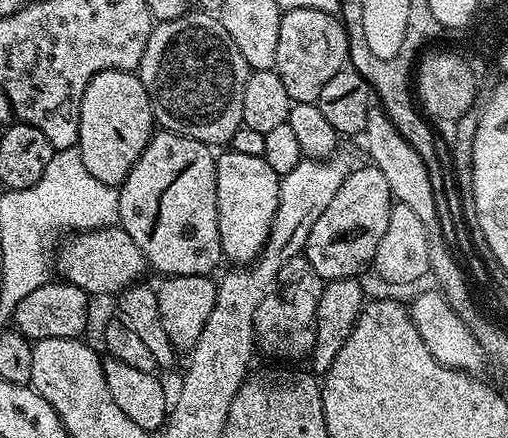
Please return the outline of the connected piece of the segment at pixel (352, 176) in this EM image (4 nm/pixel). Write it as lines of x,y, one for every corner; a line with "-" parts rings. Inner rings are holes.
365,163
361,169
353,168
349,172
326,211
322,211
314,227
310,227
308,242
304,244
303,255
324,283
347,277
359,278
371,266
386,223
390,223
393,204
390,186
376,165

